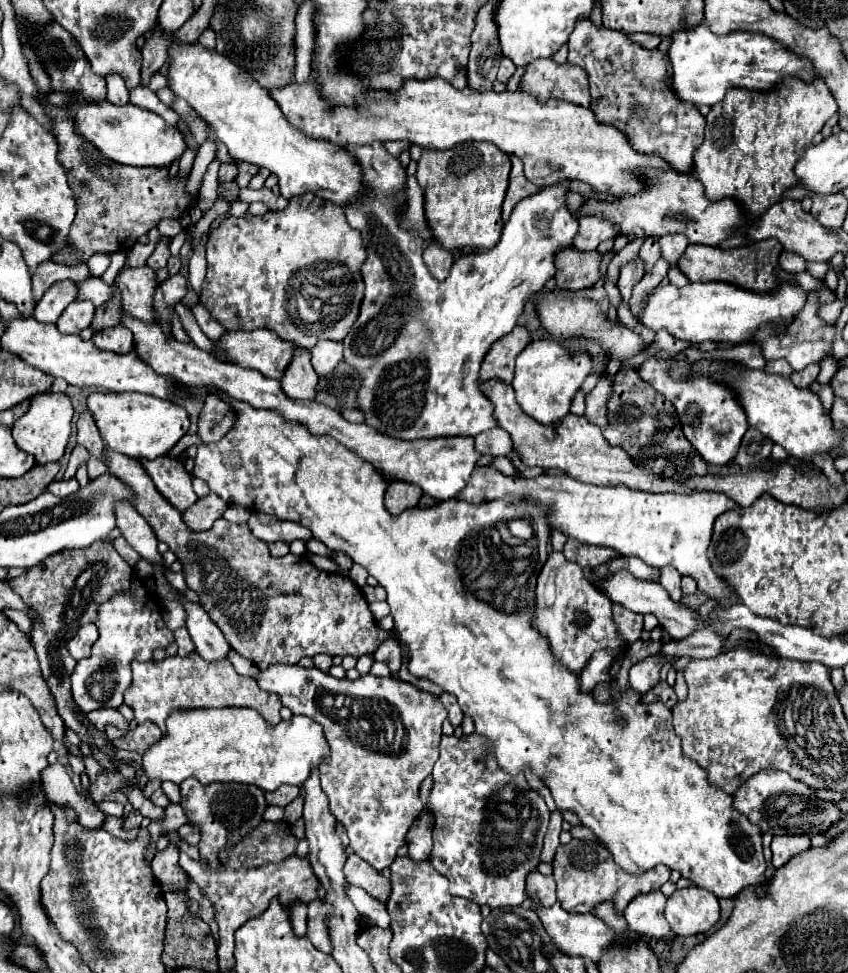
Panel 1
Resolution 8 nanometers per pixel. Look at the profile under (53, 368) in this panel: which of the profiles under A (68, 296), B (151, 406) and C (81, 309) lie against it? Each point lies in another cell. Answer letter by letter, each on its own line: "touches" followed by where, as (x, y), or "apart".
A: touches (41, 321)
B: touches (135, 392)
C: touches (64, 332)

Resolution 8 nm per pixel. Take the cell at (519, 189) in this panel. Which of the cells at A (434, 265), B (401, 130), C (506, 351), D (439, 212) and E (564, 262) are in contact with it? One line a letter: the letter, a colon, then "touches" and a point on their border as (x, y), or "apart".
A: apart
B: touches (523, 169)
C: apart
D: touches (506, 189)
E: apart

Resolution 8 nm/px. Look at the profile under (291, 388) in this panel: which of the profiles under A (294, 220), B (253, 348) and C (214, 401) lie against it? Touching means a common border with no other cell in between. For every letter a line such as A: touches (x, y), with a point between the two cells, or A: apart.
A: touches (302, 346)
B: touches (288, 364)
C: apart

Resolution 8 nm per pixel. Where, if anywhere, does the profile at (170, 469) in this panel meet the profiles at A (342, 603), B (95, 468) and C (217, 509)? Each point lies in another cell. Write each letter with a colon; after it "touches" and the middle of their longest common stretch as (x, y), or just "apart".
A: touches (156, 488)
B: apart
C: touches (189, 505)

